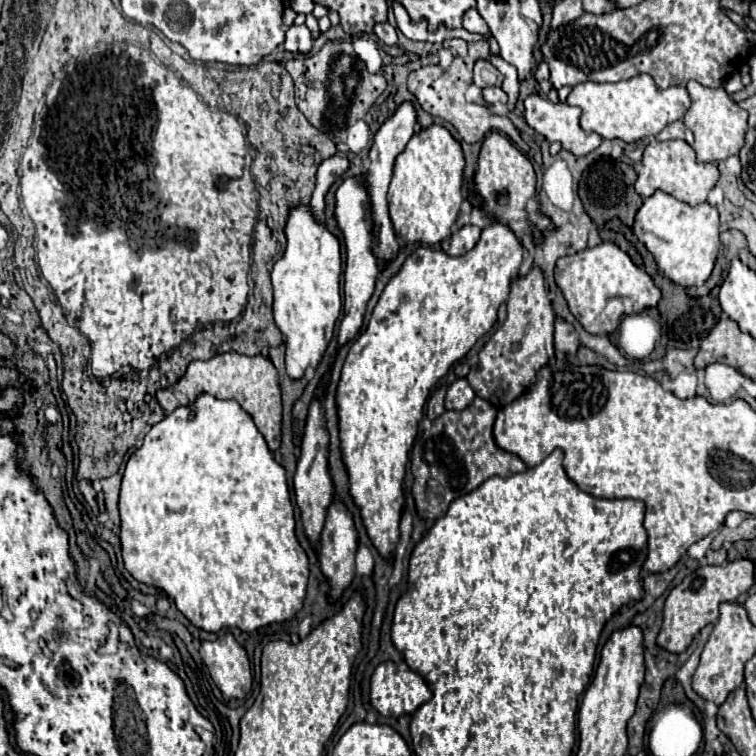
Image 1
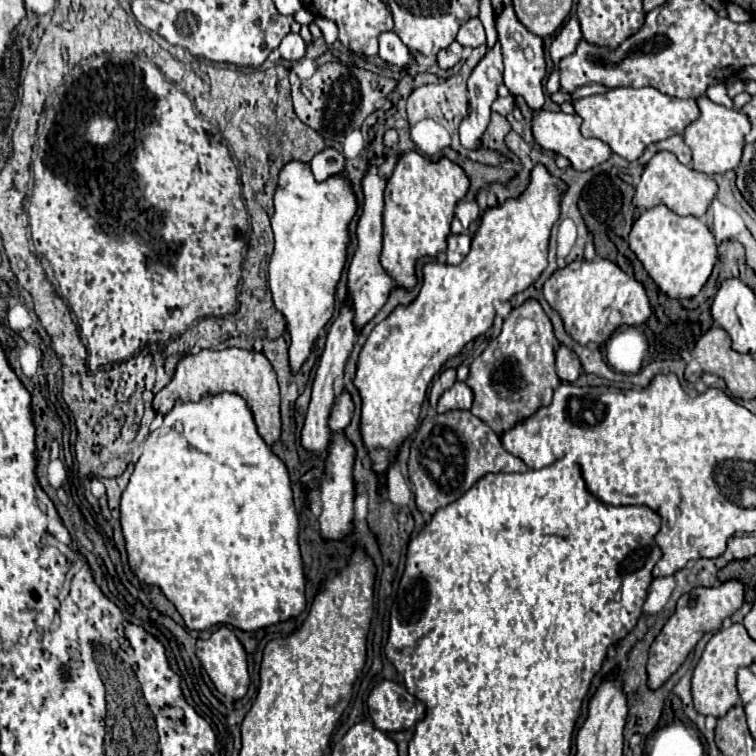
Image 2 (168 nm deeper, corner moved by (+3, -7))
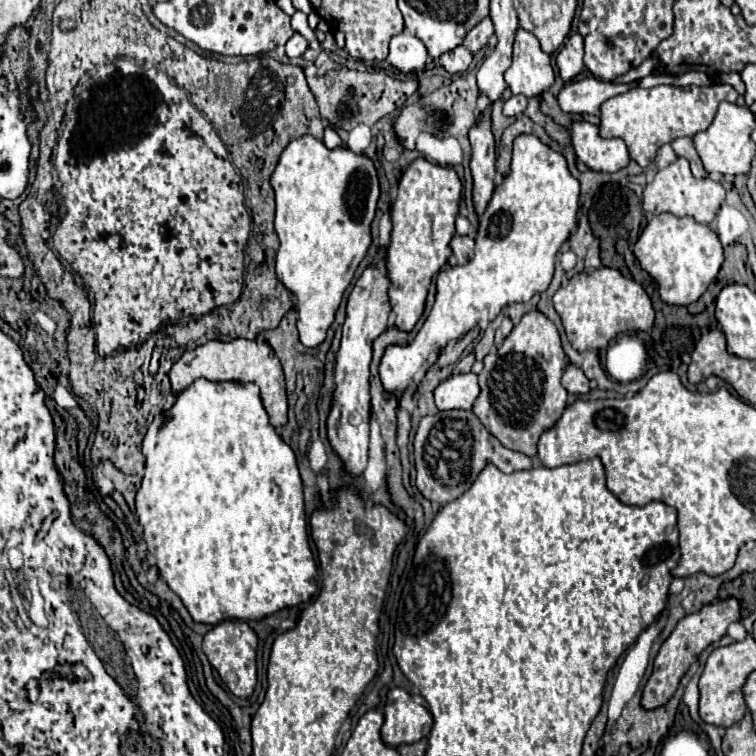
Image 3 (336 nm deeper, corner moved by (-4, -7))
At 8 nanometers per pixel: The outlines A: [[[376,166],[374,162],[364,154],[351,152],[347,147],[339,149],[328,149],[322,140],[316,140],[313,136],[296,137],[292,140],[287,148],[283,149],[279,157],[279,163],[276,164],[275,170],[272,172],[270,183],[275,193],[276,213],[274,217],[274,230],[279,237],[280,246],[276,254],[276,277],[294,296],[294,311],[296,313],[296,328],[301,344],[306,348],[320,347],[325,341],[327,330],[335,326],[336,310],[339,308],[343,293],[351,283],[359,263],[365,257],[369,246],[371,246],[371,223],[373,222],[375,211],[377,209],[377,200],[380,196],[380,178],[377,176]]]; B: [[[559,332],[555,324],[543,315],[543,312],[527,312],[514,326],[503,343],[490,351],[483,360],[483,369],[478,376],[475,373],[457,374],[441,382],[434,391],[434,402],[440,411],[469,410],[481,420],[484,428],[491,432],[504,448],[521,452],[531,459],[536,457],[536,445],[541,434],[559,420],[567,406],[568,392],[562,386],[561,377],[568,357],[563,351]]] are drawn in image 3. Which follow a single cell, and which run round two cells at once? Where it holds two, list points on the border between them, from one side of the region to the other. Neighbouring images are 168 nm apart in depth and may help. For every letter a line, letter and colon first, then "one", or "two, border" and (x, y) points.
A: one
B: two, border (478, 376), (479, 392), (472, 404), (472, 410)

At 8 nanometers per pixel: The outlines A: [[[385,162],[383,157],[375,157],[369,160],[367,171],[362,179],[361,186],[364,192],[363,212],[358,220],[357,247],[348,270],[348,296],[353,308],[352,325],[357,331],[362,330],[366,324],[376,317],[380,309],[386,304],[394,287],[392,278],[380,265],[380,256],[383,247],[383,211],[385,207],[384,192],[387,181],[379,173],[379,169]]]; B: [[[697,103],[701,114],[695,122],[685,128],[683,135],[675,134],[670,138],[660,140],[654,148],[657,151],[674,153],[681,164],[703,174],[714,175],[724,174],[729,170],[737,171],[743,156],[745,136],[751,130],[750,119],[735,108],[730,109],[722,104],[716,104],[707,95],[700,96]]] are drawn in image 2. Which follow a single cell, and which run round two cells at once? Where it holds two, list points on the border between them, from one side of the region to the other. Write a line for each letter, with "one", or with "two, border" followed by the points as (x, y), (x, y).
A: one
B: two, border (683, 135), (685, 144), (691, 153), (691, 166)

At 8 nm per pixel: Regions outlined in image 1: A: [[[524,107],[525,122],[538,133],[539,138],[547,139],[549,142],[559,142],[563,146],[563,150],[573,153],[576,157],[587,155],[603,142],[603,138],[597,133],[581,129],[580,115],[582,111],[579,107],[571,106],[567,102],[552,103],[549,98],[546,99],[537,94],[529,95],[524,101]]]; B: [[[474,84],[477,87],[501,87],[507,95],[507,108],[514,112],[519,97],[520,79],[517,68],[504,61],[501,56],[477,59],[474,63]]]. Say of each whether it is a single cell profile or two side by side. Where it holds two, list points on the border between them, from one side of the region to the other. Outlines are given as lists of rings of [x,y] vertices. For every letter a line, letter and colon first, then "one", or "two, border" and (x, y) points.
A: one
B: two, border (488, 58), (503, 76), (501, 86)

